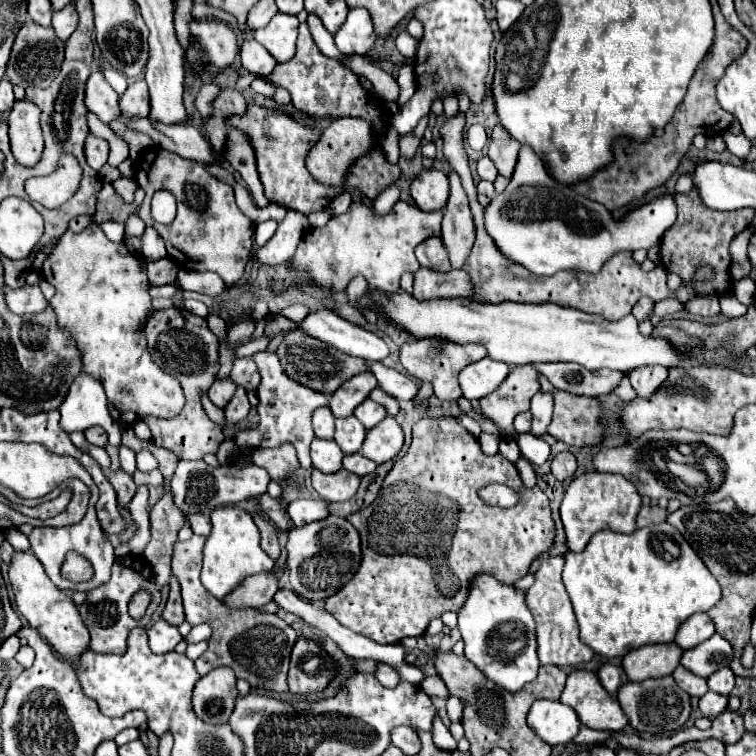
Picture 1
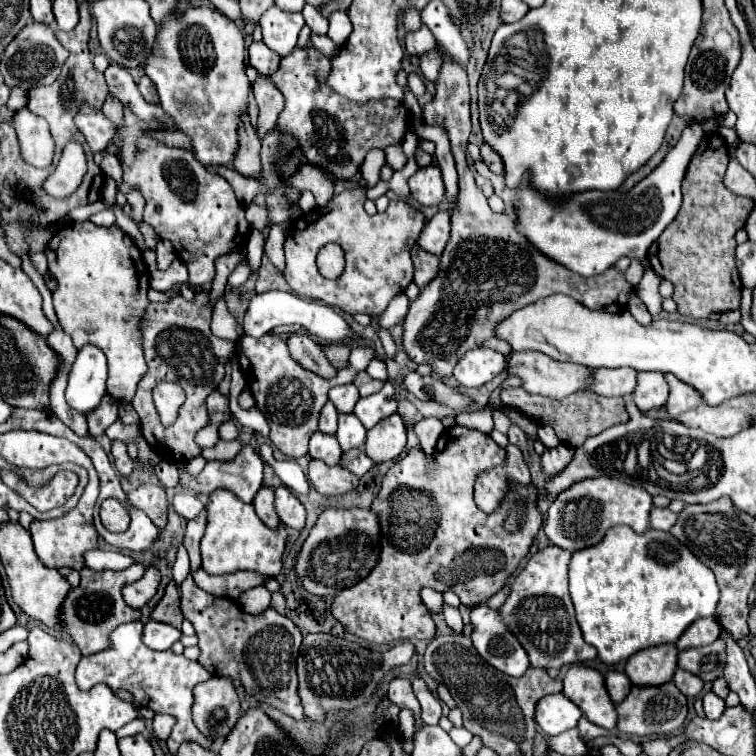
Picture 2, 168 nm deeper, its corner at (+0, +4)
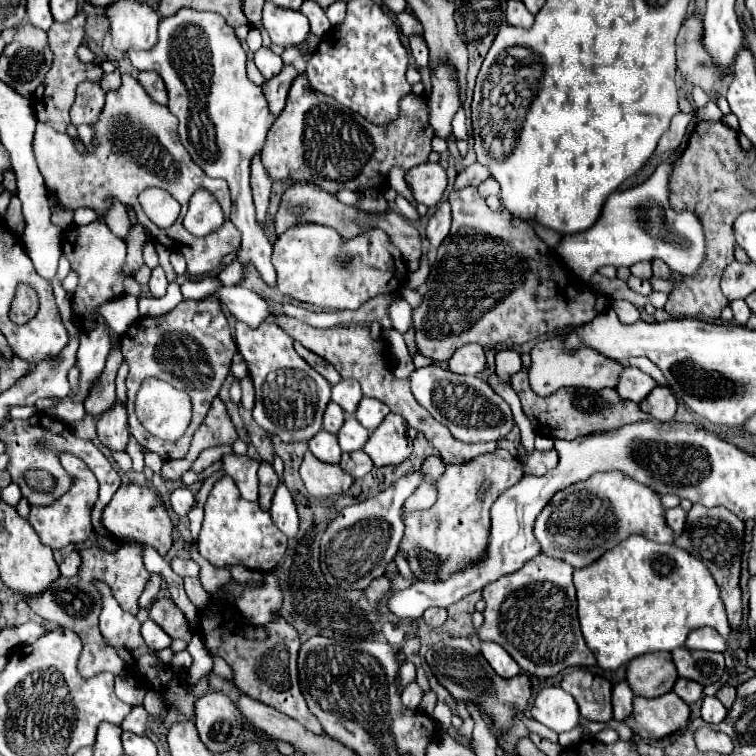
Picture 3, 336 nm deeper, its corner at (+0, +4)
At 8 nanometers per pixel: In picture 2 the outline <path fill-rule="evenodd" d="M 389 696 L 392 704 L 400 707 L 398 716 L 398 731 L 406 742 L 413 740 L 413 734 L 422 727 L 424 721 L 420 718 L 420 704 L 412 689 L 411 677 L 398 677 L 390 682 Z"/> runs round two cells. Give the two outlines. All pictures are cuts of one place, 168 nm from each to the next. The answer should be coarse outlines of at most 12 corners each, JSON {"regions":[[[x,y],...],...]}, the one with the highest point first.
{"regions":[[[398,677],[390,682],[392,704],[414,711],[416,730],[424,721],[420,704],[412,689],[411,677]],[[400,708],[398,731],[406,742],[416,733],[414,711]]]}

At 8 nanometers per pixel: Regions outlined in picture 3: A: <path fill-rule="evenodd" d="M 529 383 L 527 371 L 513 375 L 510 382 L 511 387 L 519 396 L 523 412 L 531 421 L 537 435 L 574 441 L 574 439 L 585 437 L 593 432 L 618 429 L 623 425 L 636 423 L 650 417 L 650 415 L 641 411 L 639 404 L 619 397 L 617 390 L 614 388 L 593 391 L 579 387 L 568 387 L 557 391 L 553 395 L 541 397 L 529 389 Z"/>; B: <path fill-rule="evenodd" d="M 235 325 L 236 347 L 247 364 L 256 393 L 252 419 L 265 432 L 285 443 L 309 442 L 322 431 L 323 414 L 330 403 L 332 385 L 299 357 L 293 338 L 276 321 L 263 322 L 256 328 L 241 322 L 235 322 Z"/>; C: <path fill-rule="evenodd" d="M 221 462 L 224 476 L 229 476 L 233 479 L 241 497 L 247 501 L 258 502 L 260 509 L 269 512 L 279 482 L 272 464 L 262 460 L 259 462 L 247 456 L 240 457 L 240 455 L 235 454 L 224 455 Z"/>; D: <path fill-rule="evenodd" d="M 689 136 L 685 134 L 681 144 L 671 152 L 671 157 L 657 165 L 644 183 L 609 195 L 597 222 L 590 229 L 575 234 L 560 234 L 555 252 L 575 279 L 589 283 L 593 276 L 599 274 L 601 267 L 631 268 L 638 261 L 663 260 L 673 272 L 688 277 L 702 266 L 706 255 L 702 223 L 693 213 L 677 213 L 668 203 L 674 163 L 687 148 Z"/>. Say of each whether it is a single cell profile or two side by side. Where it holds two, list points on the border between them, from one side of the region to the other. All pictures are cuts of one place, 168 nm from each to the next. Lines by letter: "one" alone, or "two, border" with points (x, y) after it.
A: one
B: one
C: two, border (260, 462), (257, 470), (258, 501)
D: one

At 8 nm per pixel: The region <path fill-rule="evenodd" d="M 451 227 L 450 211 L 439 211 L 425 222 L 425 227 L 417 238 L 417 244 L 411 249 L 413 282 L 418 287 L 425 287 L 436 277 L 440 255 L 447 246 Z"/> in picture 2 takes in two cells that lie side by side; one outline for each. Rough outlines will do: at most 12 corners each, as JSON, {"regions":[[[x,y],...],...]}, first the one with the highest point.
{"regions":[[[450,211],[435,213],[417,238],[423,251],[440,256],[447,246]],[[411,249],[413,282],[423,288],[436,277],[440,256]]]}

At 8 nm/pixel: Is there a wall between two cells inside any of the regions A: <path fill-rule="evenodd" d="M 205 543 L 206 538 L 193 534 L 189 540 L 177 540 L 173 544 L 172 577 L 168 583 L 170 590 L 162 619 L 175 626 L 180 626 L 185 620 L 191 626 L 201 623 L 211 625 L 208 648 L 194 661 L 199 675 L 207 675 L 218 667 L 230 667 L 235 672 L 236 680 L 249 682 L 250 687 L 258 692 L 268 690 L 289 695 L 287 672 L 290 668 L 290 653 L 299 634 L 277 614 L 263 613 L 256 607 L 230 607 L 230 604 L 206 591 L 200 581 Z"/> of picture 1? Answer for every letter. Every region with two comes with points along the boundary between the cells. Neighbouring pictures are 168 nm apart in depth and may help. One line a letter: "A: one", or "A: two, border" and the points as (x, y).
A: two, border (172, 576), (178, 581), (180, 587), (183, 612), (186, 619)

